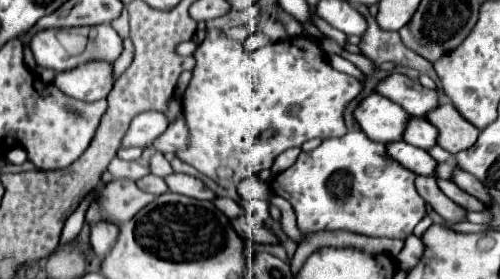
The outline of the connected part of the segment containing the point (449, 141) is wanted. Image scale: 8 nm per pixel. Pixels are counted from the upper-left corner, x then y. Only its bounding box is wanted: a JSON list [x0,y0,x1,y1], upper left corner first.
[427,99,481,155]

